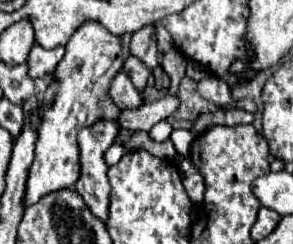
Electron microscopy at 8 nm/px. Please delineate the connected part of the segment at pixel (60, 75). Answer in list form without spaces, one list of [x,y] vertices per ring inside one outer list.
[[[84,21],[76,29],[76,33],[70,37],[70,41],[66,45],[64,59],[58,63],[58,67],[54,71],[54,79],[48,85],[44,99],[42,99],[42,105],[40,105],[40,127],[38,127],[34,163],[30,167],[30,175],[26,181],[26,207],[36,203],[40,197],[44,197],[48,193],[62,191],[62,189],[76,185],[76,181],[80,177],[80,149],[78,149],[76,135],[82,127],[92,127],[98,121],[112,121],[112,119],[120,117],[120,109],[110,99],[108,91],[110,91],[112,79],[118,75],[122,65],[124,65],[122,39],[118,35],[112,35],[102,23]]]

